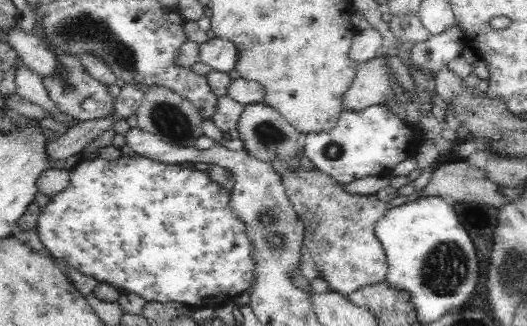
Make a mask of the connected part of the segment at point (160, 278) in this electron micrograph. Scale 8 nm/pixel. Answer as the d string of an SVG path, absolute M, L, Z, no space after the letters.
M122 155L115 160L105 160L97 157L83 159L70 171L70 183L64 191L50 197L50 201L41 208L41 214L37 219L38 237L44 247L51 253L51 257L58 257L68 261L74 269L78 269L84 275L90 275L99 282L106 282L121 289L122 292L138 294L150 303L182 303L189 307L211 308L216 310L223 307L229 300L240 296L243 291L248 291L251 280L251 241L244 233L243 222L231 213L229 206L230 190L220 186L212 180L207 171L186 168L180 164L169 164L148 159L143 156L130 157Z

